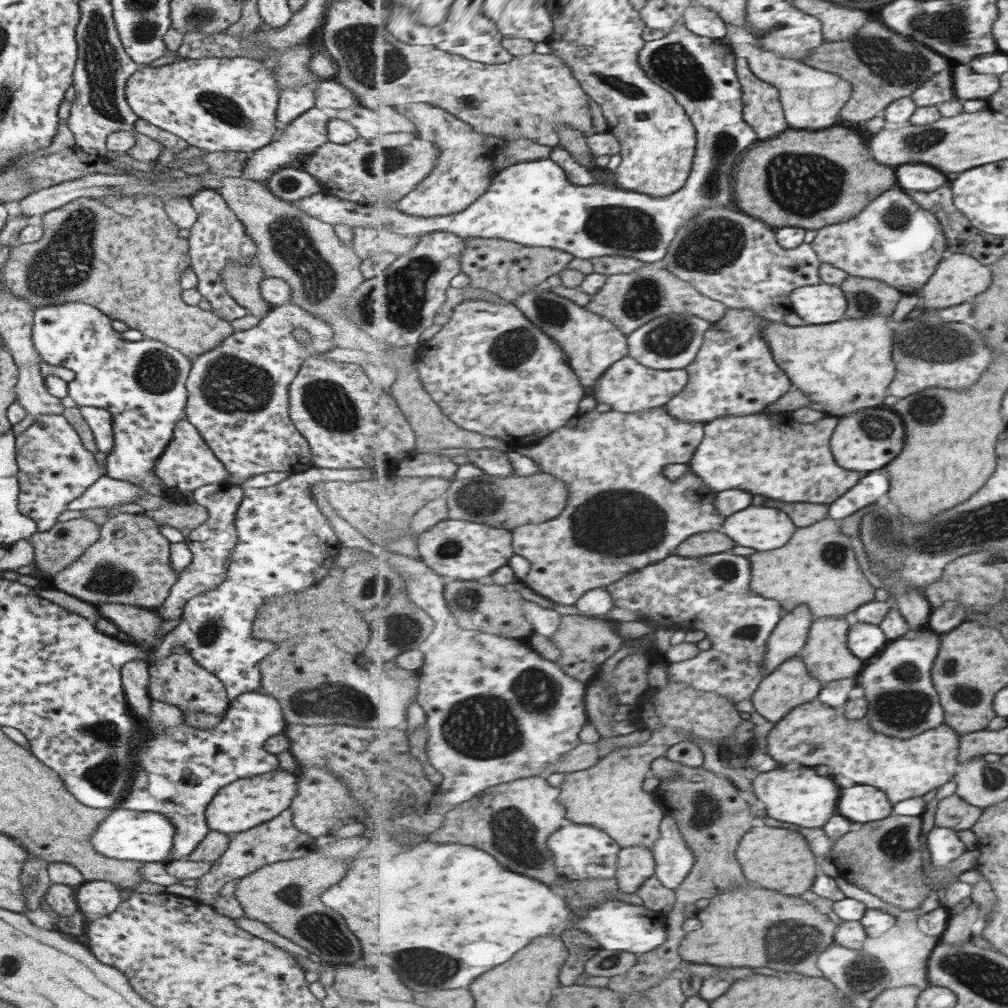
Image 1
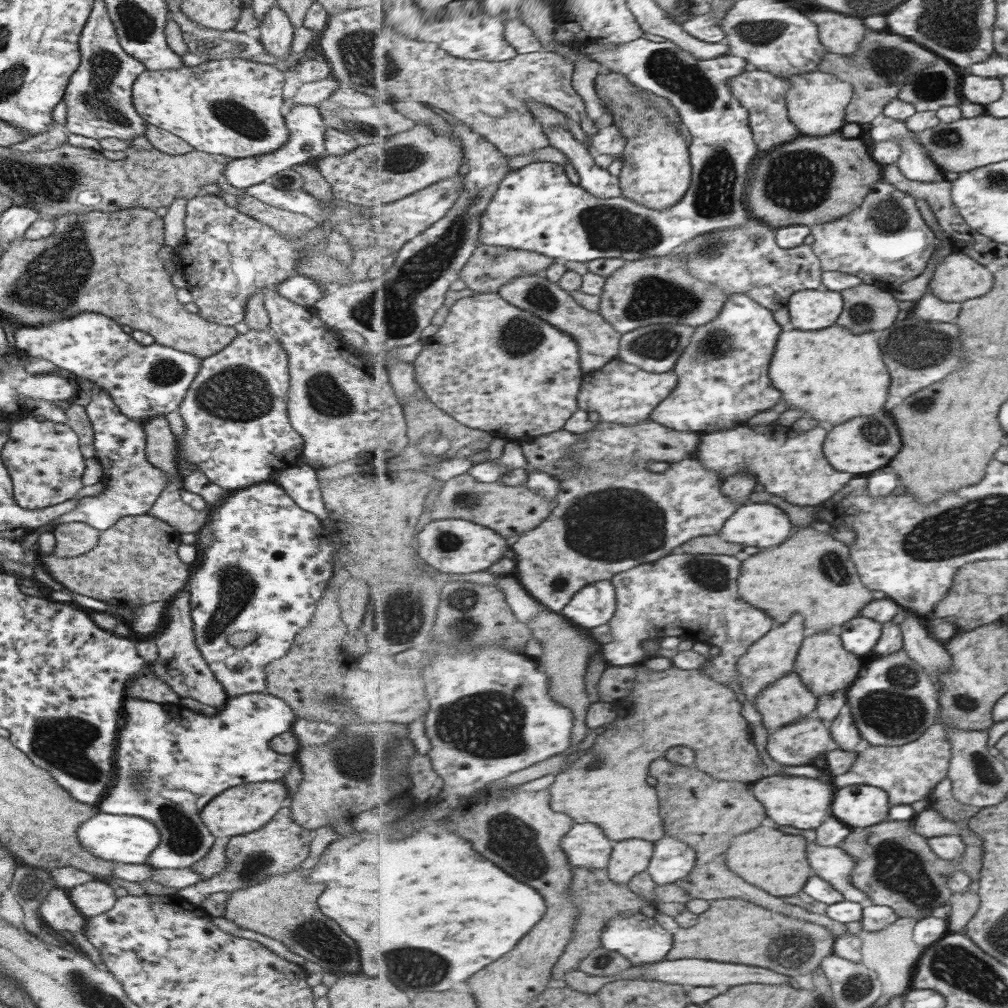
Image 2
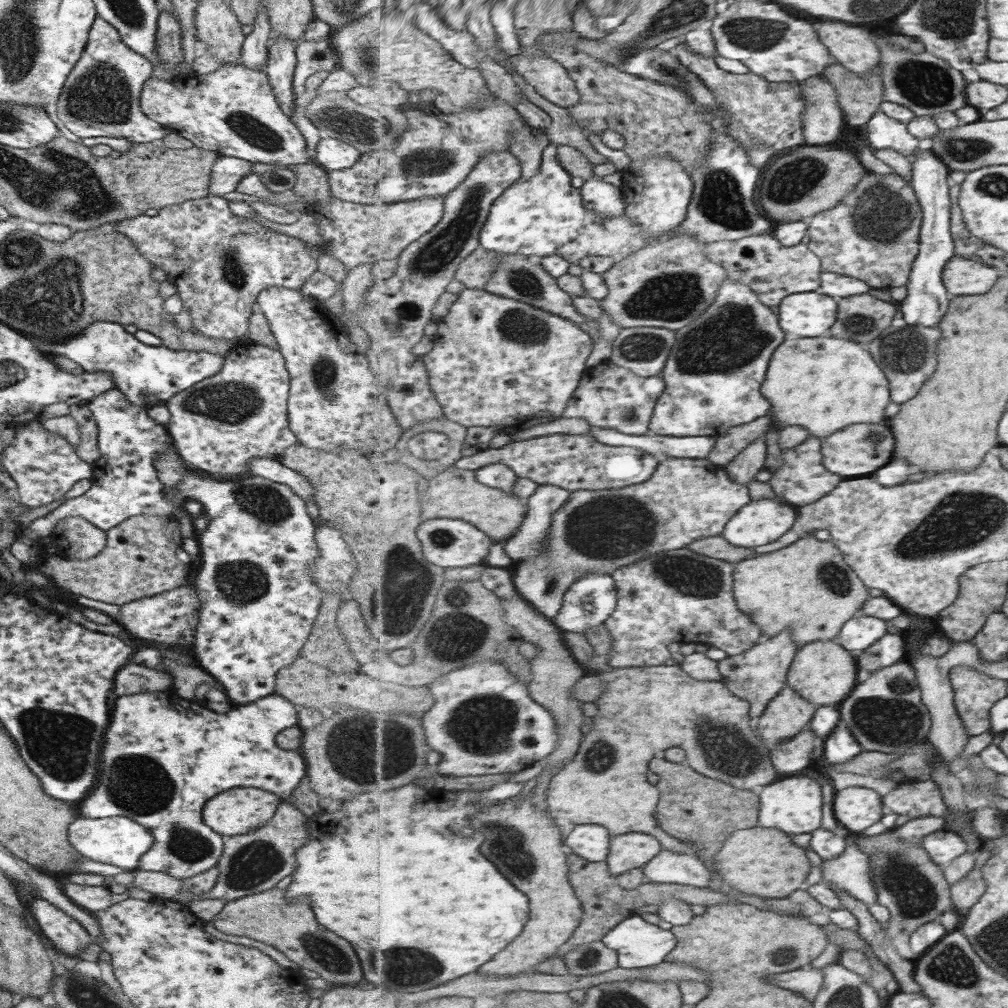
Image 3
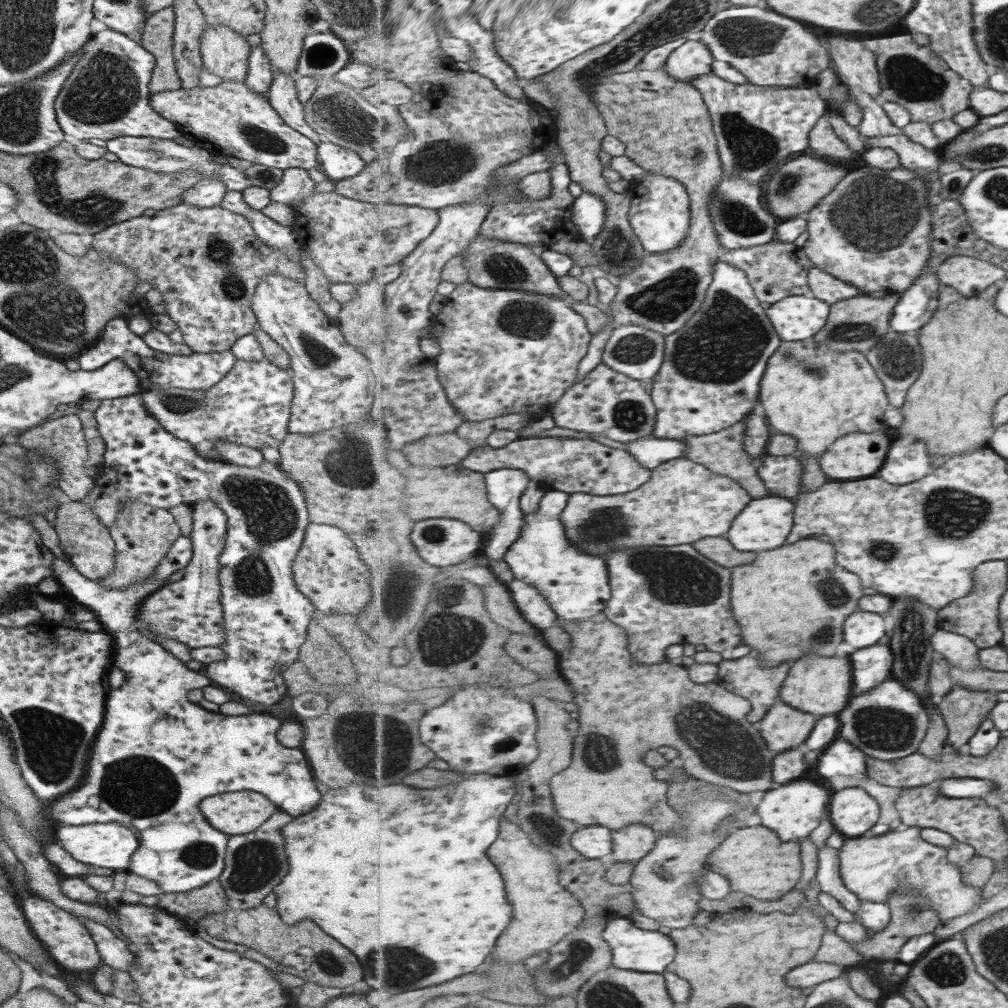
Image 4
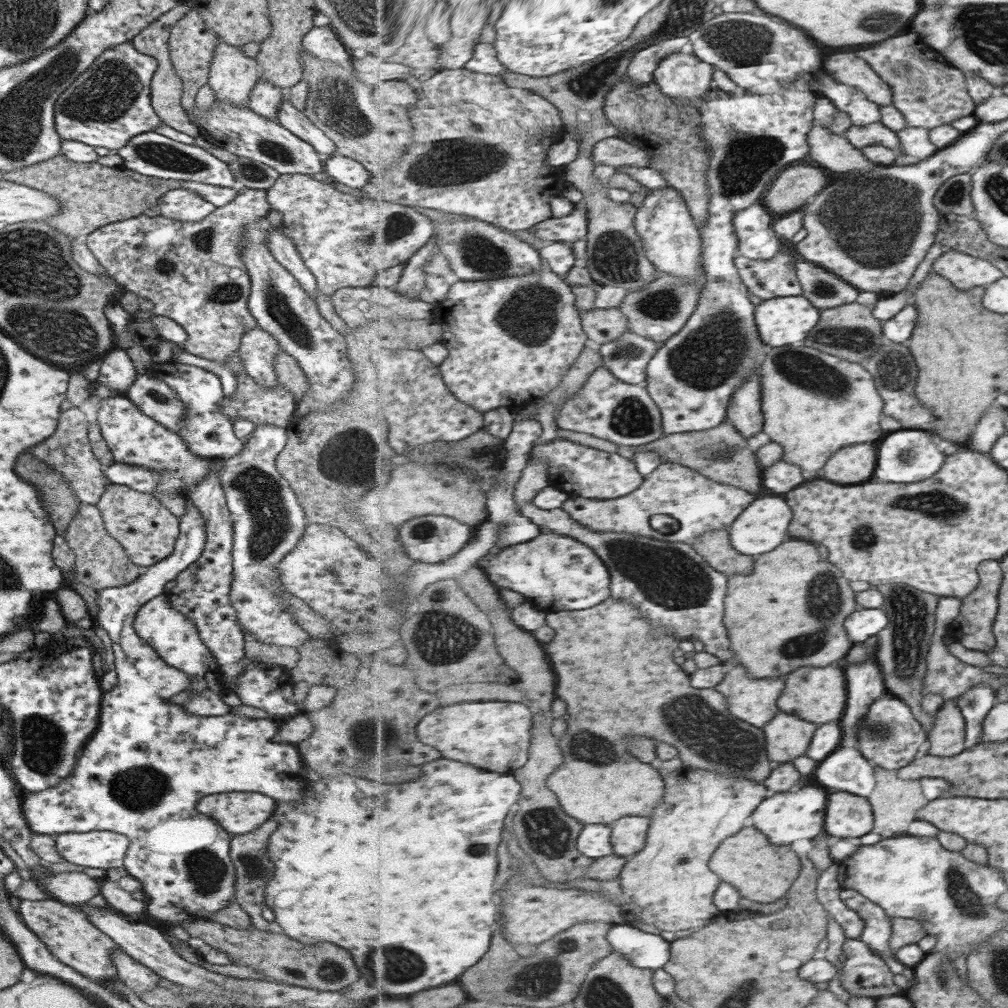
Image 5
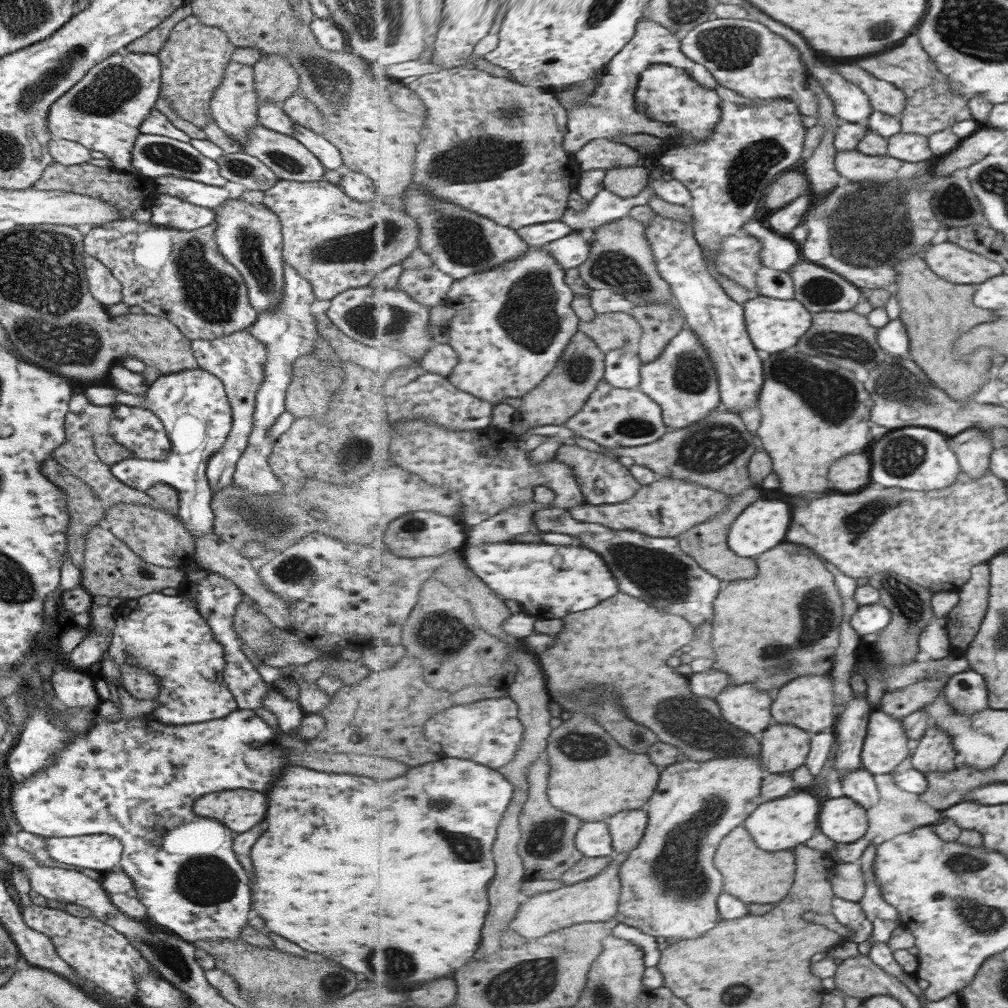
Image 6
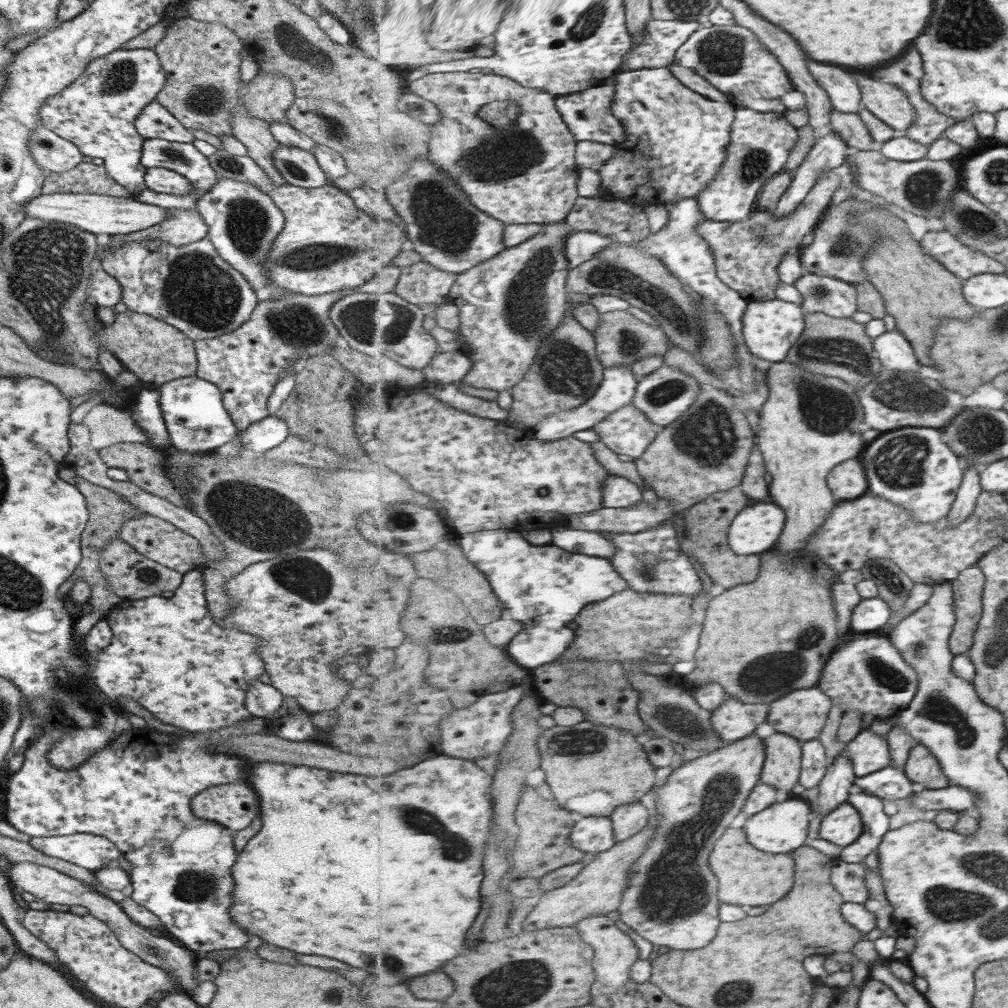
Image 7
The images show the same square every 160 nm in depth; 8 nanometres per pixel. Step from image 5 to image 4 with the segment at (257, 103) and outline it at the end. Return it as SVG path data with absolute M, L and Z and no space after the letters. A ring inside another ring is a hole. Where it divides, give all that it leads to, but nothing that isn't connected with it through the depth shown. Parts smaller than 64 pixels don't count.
M260 44L250 48L247 66L244 83L251 90L265 97L272 81L273 72Z

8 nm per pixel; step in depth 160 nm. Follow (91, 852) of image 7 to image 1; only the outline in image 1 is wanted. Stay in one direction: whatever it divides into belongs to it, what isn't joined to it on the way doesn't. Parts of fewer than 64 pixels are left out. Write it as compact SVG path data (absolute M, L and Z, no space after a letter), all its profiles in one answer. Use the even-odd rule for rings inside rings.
M113 808L113 812L97 825L97 830L92 832L90 843L99 854L107 858L137 863L166 863L172 847L173 835L174 826L166 816L154 812Z

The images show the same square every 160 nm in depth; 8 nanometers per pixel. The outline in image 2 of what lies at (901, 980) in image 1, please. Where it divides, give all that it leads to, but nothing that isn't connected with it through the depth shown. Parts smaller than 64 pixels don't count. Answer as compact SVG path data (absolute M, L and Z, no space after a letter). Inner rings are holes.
M917 919L902 925L889 924L887 928L878 931L866 931L863 928L857 932L856 936L861 938L861 962L877 974L877 979L881 980L883 995L889 994L892 997L904 995L911 988L913 978L912 967L916 966L920 956L926 949L923 945L918 945L913 941L913 931Z

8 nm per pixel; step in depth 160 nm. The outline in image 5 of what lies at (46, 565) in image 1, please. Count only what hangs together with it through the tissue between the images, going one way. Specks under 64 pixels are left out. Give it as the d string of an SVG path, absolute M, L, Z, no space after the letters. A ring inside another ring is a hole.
M79 502L76 515L67 523L64 532L65 544L75 554L74 580L89 586L94 591L102 588L120 587L129 584L145 568L133 564L122 546L105 530L100 512L95 505Z

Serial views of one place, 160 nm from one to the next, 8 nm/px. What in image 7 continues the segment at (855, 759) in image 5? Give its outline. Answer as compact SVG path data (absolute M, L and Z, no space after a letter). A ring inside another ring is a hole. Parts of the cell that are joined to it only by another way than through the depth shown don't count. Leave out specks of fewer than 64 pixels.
M854 785L849 802L858 808L865 824L863 834L851 845L842 849L840 860L861 863L872 852L879 852L881 841L889 830L889 815L885 814L885 800Z

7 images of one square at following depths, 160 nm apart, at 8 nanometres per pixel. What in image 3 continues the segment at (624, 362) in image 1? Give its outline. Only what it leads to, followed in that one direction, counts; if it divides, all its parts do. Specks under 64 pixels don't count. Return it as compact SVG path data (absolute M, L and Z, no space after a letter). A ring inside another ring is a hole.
M607 361L587 368L563 417L584 418L591 427L613 429L623 434L647 435L659 398L666 390L666 380L661 375L639 376L631 369Z

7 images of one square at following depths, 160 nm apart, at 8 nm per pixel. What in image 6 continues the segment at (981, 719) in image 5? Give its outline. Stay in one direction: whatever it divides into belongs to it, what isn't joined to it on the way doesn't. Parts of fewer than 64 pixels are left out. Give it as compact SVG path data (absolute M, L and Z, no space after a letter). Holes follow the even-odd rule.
M970 669L949 678L944 695L957 712L981 712L990 707L988 684L981 674Z

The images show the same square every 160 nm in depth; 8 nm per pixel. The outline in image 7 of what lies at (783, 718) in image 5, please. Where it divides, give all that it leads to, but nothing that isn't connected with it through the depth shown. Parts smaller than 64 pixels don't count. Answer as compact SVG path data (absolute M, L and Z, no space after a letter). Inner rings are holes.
M776 731L764 733L766 763L761 782L787 792L800 784L803 742Z

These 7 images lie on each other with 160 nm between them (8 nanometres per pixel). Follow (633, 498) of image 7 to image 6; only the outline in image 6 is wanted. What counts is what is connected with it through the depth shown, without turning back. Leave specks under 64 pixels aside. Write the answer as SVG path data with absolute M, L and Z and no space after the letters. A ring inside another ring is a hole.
M563 441L558 444L556 459L566 461L571 468L574 468L574 474L579 478L579 484L583 484L583 494L587 496L587 502L591 502L591 504L622 503L633 498L642 487L642 484L633 476L630 467L623 466L617 459L603 456L593 450L586 450L572 442Z

